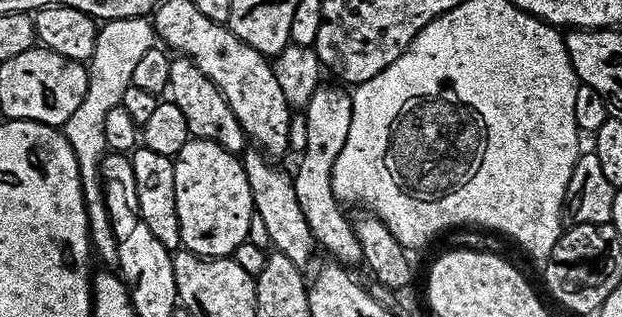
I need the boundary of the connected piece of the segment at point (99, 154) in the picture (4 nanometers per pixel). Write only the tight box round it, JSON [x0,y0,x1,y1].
[62,16,158,269]

